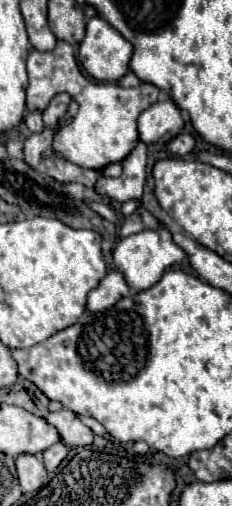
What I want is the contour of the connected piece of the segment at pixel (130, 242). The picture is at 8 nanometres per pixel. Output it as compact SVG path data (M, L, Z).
M160 229L160 231L140 231L136 235L130 235L126 239L122 239L116 249L114 249L114 267L124 275L126 283L130 289L134 291L146 291L150 289L154 283L160 281L164 269L182 263L186 259L186 251L182 247L178 247L168 229Z

